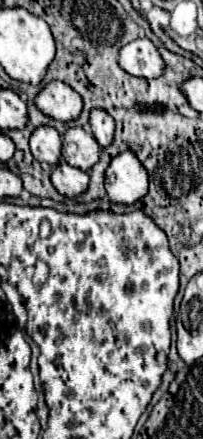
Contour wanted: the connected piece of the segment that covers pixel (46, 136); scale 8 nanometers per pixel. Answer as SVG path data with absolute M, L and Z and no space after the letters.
M40 126L30 138L32 156L48 166L56 166L62 160L62 136L52 126Z

